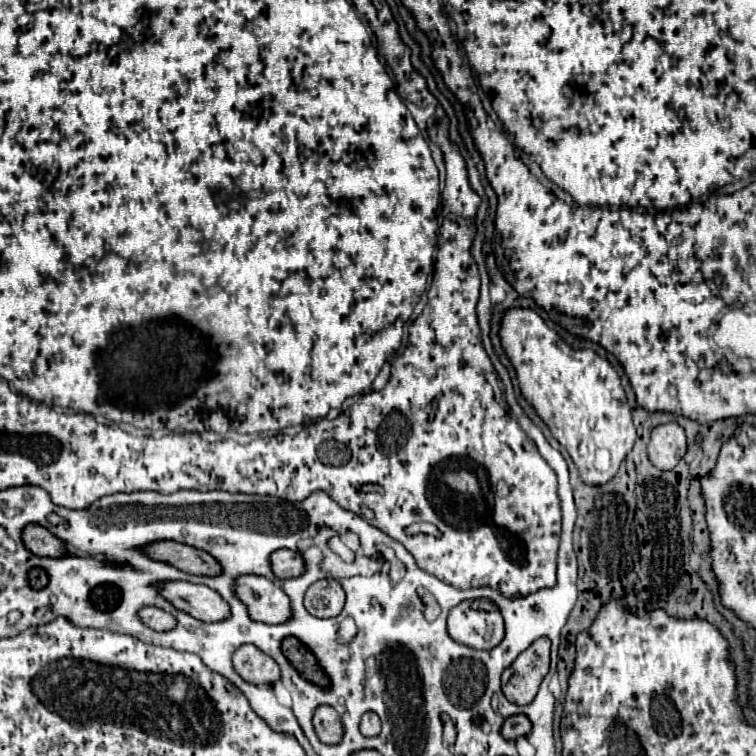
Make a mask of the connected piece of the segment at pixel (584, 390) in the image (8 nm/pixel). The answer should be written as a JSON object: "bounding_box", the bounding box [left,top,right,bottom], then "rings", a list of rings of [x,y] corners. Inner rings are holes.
{"bounding_box":[500,308,636,486],"rings":[[[530,308],[506,310],[500,338],[516,368],[524,398],[536,408],[552,436],[570,452],[582,480],[592,486],[612,480],[636,440],[630,406],[614,366],[594,350],[570,348]]]}

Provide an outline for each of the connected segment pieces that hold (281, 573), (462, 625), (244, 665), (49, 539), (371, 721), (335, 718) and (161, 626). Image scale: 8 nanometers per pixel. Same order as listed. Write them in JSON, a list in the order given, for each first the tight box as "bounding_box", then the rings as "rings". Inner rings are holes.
[{"bounding_box":[272,550,306,578],"rings":[[[276,550],[272,554],[272,570],[278,578],[296,578],[304,572],[306,564],[300,552],[292,550]]]},{"bounding_box":[448,600,504,650],"rings":[[[466,600],[448,614],[448,634],[454,642],[474,650],[492,650],[504,638],[504,620],[496,604],[488,600]],[[480,604],[490,604],[488,608]]]},{"bounding_box":[232,644,280,686],"rings":[[[252,644],[240,646],[234,652],[232,660],[234,660],[236,672],[250,684],[262,686],[262,684],[274,684],[276,680],[280,680],[278,664]]]},{"bounding_box":[22,524,68,558],"rings":[[[30,524],[26,526],[24,534],[22,534],[24,546],[34,552],[36,556],[52,556],[52,558],[62,558],[68,554],[66,544],[54,536],[50,530],[38,526],[38,524]]]},{"bounding_box":[360,712,380,736],"rings":[[[366,712],[360,722],[360,732],[364,736],[378,736],[380,734],[380,718],[376,712]]]},{"bounding_box":[314,706,342,744],"rings":[[[320,706],[314,714],[314,728],[324,744],[338,744],[342,740],[342,722],[332,706]]]},{"bounding_box":[140,606,176,630],"rings":[[[148,606],[140,610],[140,618],[142,622],[146,622],[146,626],[150,626],[152,630],[172,630],[176,626],[176,618],[170,612],[164,612],[160,608]]]}]

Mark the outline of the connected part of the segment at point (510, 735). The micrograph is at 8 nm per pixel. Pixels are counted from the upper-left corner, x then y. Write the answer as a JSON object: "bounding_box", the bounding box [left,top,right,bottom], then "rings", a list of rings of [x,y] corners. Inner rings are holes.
{"bounding_box":[502,714,532,740],"rings":[[[516,714],[516,716],[506,718],[506,722],[502,726],[502,736],[508,738],[508,740],[516,740],[520,736],[530,734],[530,730],[532,730],[532,722],[528,720],[528,716]]]}

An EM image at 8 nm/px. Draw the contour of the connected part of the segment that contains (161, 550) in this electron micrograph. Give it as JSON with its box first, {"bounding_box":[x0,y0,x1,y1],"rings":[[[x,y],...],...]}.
{"bounding_box":[146,542,222,576],"rings":[[[154,542],[154,544],[146,546],[146,554],[150,554],[150,558],[154,558],[154,560],[168,562],[188,574],[218,576],[222,572],[222,566],[218,564],[218,560],[214,556],[210,556],[208,552],[198,550],[194,546],[180,544],[180,542]]]}

